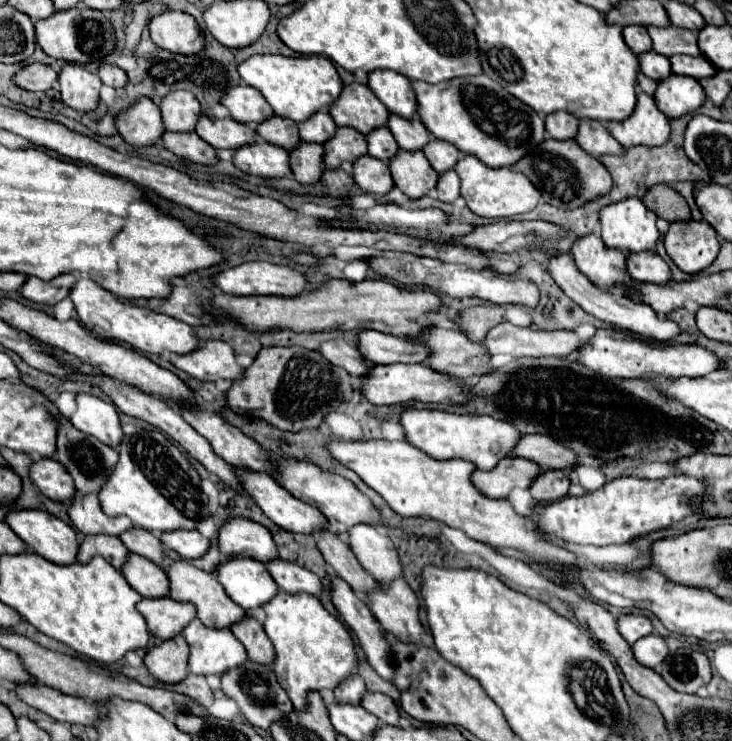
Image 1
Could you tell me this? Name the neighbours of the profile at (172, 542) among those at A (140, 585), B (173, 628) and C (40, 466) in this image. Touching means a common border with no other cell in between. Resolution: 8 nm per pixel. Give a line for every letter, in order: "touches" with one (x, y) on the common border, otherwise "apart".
A: apart
B: apart
C: apart

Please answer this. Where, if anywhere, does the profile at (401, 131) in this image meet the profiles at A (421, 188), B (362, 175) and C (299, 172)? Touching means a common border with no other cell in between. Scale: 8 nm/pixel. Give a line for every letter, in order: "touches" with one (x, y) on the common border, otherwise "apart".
A: touches (410, 150)
B: apart
C: apart

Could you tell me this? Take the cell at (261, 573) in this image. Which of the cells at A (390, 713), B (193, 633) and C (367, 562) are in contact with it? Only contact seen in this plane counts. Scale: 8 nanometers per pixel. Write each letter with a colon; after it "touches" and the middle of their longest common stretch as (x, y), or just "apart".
A: apart
B: apart
C: apart

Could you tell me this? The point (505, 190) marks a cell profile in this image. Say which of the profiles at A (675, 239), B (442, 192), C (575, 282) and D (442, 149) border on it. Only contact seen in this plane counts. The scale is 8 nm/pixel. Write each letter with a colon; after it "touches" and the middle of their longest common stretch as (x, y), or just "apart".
A: apart
B: touches (459, 181)
C: apart
D: touches (457, 161)

